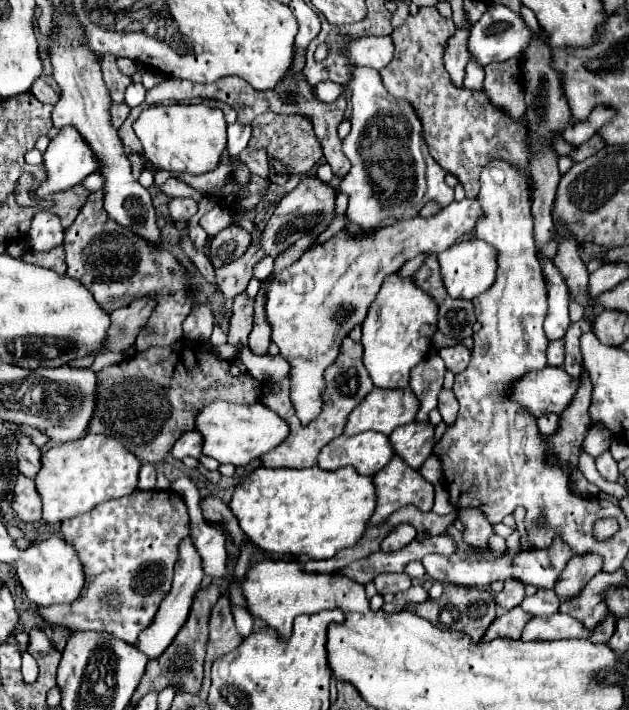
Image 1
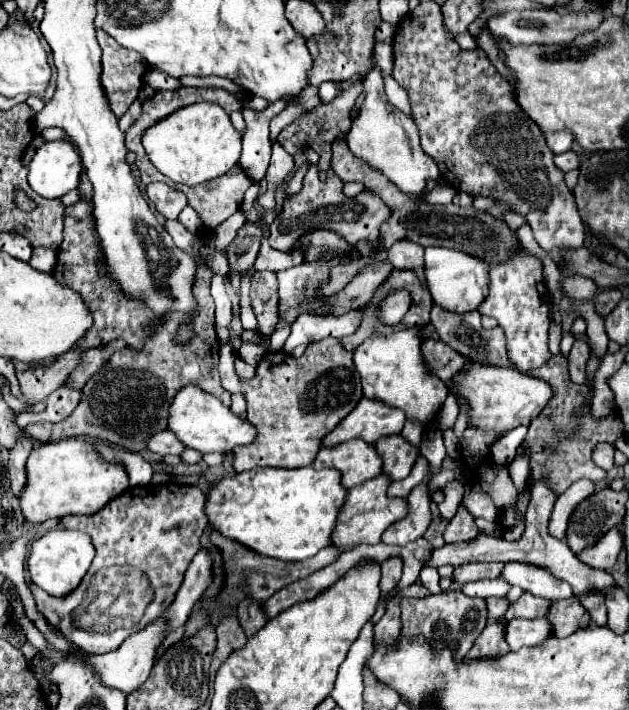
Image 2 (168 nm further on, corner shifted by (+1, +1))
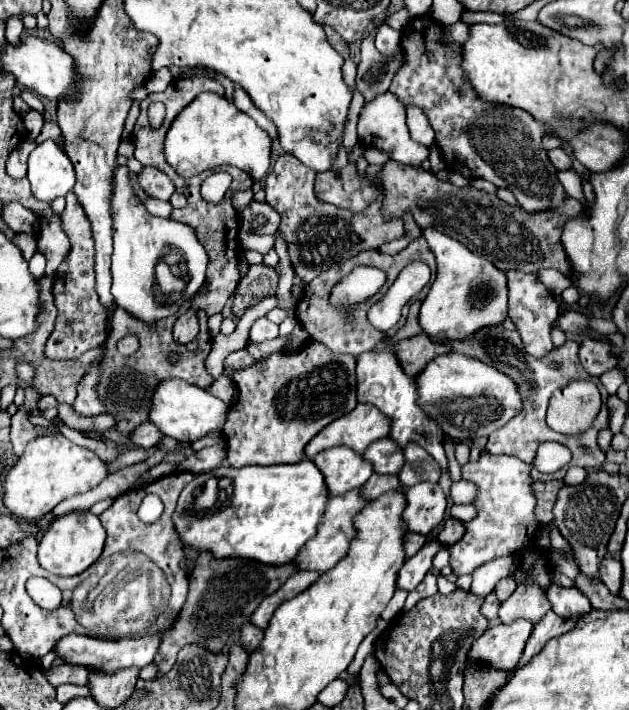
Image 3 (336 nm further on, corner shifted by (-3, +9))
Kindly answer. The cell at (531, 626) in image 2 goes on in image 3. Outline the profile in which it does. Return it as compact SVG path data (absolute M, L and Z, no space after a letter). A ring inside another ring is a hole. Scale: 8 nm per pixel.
M516 619L514 623L508 625L500 623L474 641L468 657L472 661L480 661L492 667L512 671L524 653L524 645L532 629L534 625L526 619Z

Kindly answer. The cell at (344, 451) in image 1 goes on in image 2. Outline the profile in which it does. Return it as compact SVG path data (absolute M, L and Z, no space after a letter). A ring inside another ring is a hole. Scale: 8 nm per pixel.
M352 439L336 447L322 447L312 467L330 467L340 471L340 483L344 485L344 489L352 489L354 485L360 485L382 473L382 463L376 449L360 439Z

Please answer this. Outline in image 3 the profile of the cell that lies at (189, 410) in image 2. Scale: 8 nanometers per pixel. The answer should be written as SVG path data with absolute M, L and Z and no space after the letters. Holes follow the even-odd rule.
M172 379L164 381L160 389L156 389L152 397L152 413L150 421L160 427L160 431L168 437L174 437L178 441L196 441L206 437L212 431L222 433L224 423L228 415L228 405L220 401L218 397L210 395L206 389L200 389L192 383L186 383L184 379Z

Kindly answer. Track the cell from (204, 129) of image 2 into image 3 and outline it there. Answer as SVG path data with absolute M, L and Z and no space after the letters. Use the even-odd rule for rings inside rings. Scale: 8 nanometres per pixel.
M200 93L196 101L188 103L172 121L164 139L164 157L170 167L184 179L196 177L204 171L214 171L222 165L236 165L252 179L262 179L270 167L270 137L234 103L216 95Z

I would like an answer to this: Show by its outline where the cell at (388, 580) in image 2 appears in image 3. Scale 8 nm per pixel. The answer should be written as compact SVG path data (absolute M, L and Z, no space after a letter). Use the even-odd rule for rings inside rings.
M406 533L406 537L404 537L404 553L406 553L406 559L412 557L424 543L426 543L426 537L424 535L420 535L420 533Z

